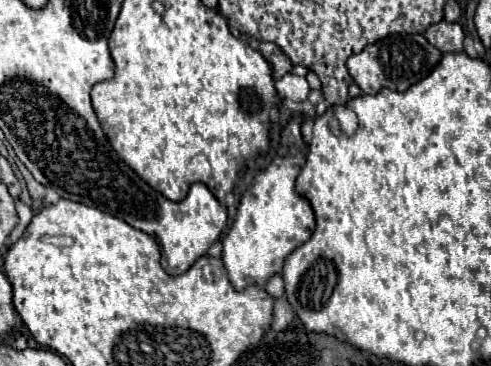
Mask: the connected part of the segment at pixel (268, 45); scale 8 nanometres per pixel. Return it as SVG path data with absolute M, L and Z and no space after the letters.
M260 42L260 54L272 66L274 80L282 78L292 70L292 62L286 58L286 54L282 54L282 50L278 50L278 46L274 46L274 42Z

